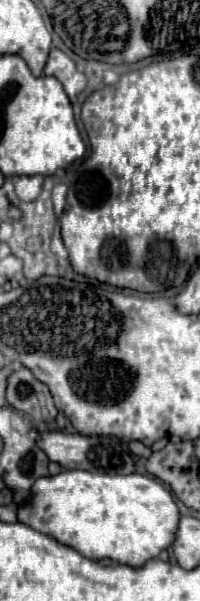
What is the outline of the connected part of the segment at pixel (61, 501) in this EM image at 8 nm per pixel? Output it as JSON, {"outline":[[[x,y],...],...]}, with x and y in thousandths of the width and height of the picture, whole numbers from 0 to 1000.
{"outline":[[[315,782],[275,792],[215,792],[175,799],[165,819],[145,819],[145,839],[105,839],[105,845],[85,845],[85,865],[225,892],[265,892],[305,905],[385,912],[385,918],[405,918],[425,928],[555,928],[575,935],[695,945],[865,905],[895,872],[895,845],[855,819],[755,792],[545,792],[425,782]]]}

